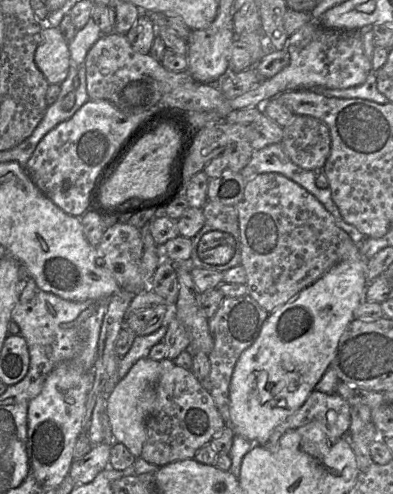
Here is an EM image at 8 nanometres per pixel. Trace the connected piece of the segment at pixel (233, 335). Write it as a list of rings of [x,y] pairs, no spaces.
[[[249,295],[241,297],[224,297],[212,318],[209,319],[209,330],[214,340],[210,352],[210,394],[226,426],[232,428],[230,417],[229,385],[236,362],[241,353],[255,341],[258,333],[268,317],[268,312]]]

